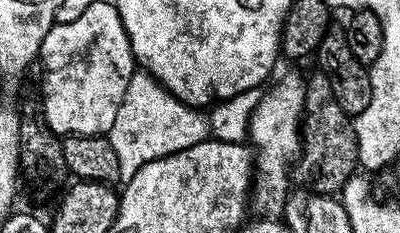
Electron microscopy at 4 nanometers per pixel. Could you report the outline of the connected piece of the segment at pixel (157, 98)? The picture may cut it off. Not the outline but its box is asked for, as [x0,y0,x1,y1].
[109,70,260,181]

